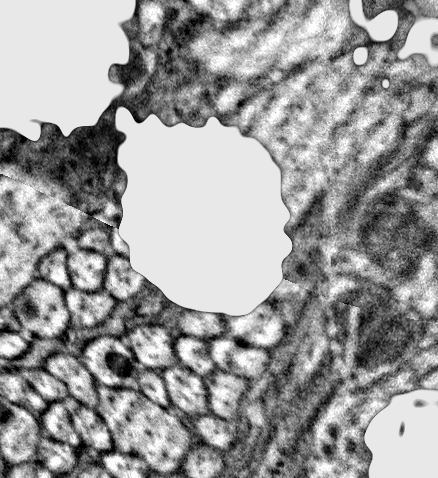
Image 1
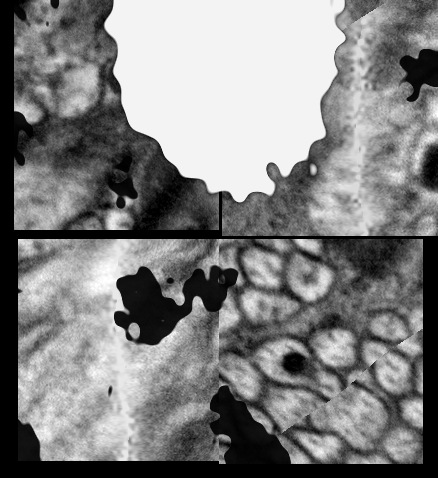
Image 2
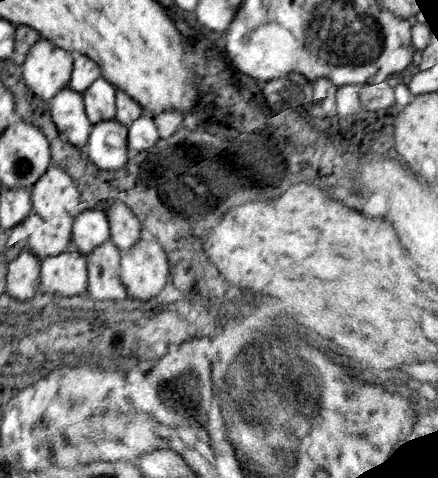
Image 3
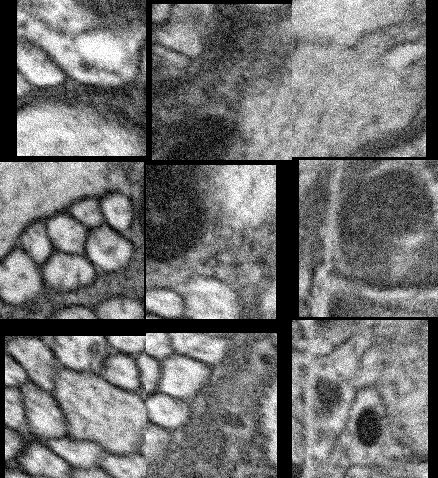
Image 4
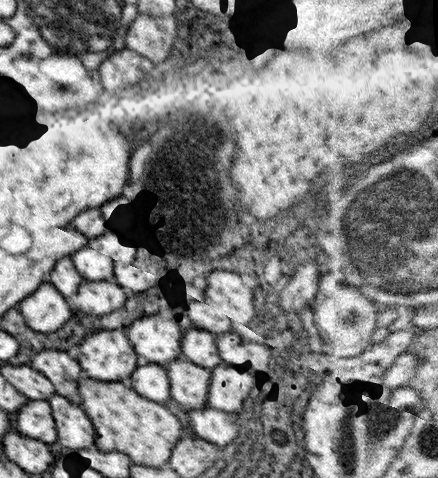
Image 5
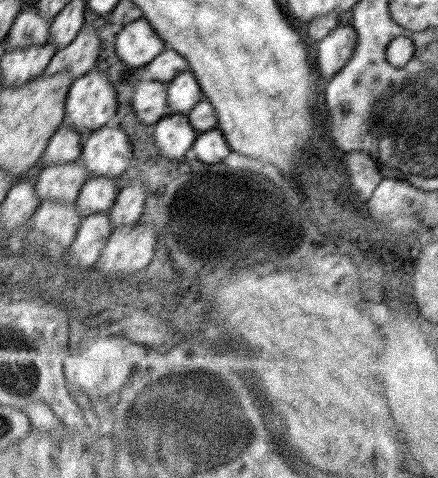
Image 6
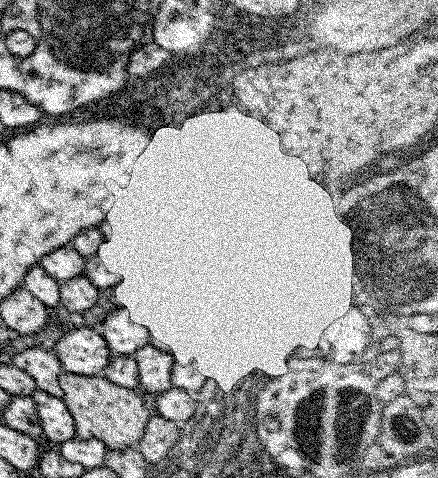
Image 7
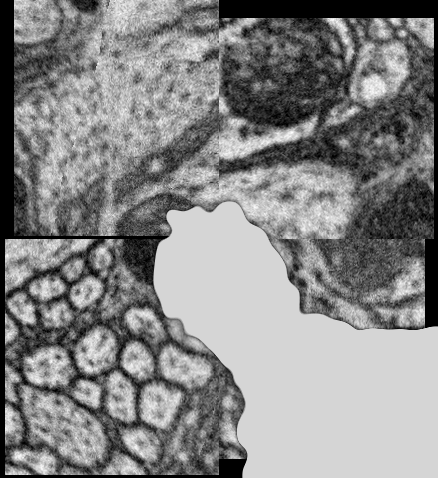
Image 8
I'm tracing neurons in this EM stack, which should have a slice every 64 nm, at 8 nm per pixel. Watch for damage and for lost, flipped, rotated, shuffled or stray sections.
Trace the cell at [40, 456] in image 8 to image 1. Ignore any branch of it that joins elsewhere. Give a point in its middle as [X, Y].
[130, 471]

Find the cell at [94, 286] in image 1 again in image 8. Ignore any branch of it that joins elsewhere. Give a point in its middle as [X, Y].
[48, 288]

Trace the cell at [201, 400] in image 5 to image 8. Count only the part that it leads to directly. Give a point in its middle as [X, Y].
[121, 395]

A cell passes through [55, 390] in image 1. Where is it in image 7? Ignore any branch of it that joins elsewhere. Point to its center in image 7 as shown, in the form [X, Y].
[15, 382]

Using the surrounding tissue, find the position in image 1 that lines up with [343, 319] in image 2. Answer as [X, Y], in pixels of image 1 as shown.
[151, 316]

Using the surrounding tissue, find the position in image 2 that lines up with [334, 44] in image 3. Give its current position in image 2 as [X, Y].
[92, 26]

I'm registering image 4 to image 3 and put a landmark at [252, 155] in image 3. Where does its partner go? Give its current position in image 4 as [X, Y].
[185, 148]

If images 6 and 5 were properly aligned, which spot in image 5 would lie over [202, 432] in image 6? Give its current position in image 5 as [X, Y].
[404, 215]

